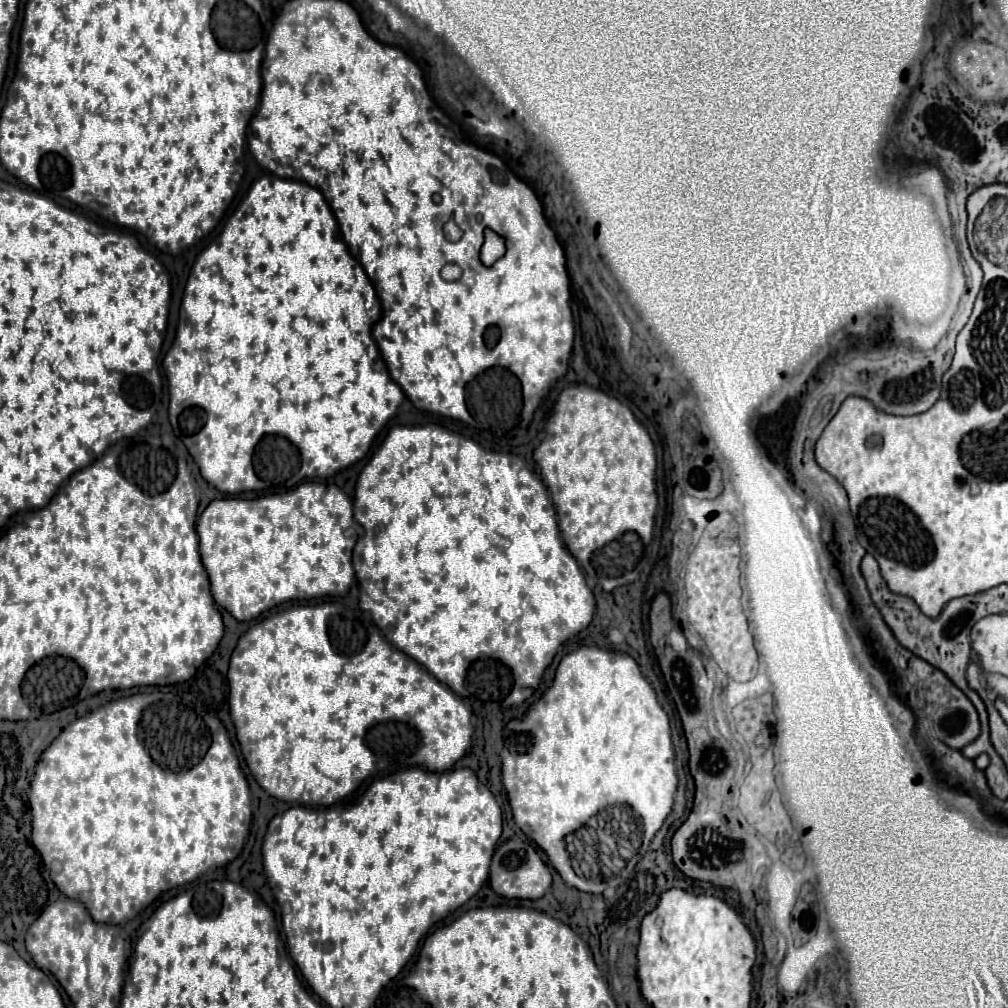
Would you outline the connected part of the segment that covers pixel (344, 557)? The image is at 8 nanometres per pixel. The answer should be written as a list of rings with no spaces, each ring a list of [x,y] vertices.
[[[304,482],[298,488],[284,492],[284,494],[272,494],[272,496],[260,496],[254,500],[246,498],[226,498],[226,500],[212,500],[208,508],[202,512],[202,516],[196,522],[196,532],[200,538],[200,554],[202,554],[202,564],[210,576],[212,584],[212,596],[216,604],[224,610],[228,610],[236,620],[248,622],[258,618],[262,612],[288,602],[288,600],[314,600],[314,598],[324,598],[324,596],[346,596],[350,586],[356,582],[356,574],[352,568],[352,548],[358,542],[358,538],[364,536],[364,528],[354,520],[352,512],[352,502],[350,498],[336,486],[336,484],[322,484],[322,482]]]

